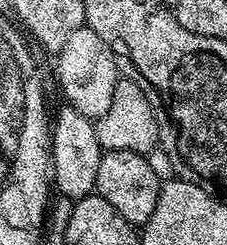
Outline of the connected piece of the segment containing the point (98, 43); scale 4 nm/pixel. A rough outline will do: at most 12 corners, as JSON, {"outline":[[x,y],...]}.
{"outline":[[82,27],[56,61],[68,104],[96,119],[119,80],[111,47]]}

